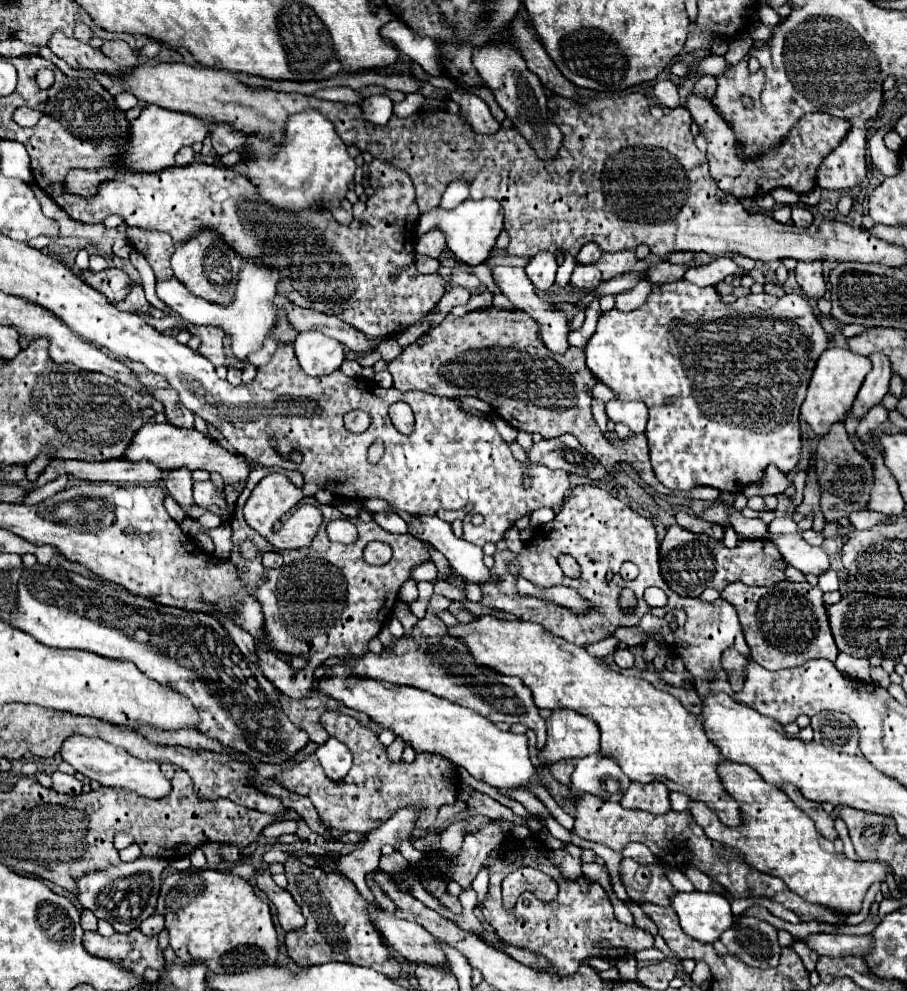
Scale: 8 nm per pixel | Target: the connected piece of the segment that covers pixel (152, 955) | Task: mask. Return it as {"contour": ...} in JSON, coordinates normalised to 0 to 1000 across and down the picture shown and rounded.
{"contour":[[[153,937],[144,941],[127,941],[122,946],[96,939],[92,954],[98,962],[127,970],[151,984],[158,984],[160,978],[182,978],[180,962],[173,956],[173,946],[162,946]]]}

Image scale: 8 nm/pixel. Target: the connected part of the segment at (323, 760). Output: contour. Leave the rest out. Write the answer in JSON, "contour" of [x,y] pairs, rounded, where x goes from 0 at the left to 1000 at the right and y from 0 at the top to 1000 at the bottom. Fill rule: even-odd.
{"contour":[[[363,744],[358,748],[358,752],[354,752],[350,756],[347,762],[363,788],[378,788],[378,784],[385,780],[387,770],[389,770],[389,764],[387,764],[387,758],[383,756],[383,752],[378,752],[369,744]]]}

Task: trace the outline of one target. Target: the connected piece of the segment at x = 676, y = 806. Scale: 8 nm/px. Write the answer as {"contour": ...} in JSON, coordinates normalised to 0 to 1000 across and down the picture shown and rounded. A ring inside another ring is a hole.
{"contour":[[[740,800],[740,802],[738,802],[738,808],[740,808],[740,816],[742,816],[742,818],[757,818],[757,816],[760,816],[760,804],[757,804],[757,802]]]}

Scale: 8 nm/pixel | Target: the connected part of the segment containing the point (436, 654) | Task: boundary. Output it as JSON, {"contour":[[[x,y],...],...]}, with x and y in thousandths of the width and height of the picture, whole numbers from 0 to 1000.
{"contour":[[[477,600],[471,613],[469,625],[464,625],[458,635],[455,643],[442,643],[438,645],[438,653],[424,655],[420,661],[405,659],[400,663],[383,663],[380,667],[387,671],[391,681],[405,683],[405,685],[418,685],[429,687],[438,691],[451,691],[466,697],[473,697],[477,701],[484,701],[486,705],[493,705],[497,709],[504,709],[508,713],[524,715],[528,721],[537,724],[539,728],[557,728],[561,732],[577,730],[579,734],[588,736],[592,742],[592,756],[599,756],[601,752],[601,728],[594,721],[592,711],[588,709],[585,697],[570,685],[550,681],[537,673],[528,673],[521,669],[519,659],[515,651],[508,645],[499,645],[493,641],[491,629],[482,623],[480,617],[488,617],[495,613],[495,604],[488,600]]]}

